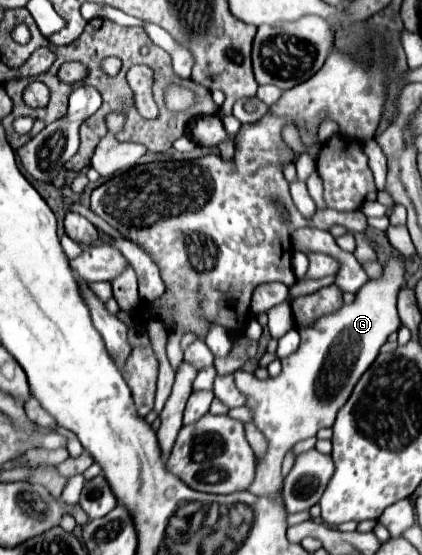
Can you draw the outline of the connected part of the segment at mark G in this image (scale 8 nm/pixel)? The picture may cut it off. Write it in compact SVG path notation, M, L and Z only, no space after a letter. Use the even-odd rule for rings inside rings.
M390 258L382 268L382 276L378 280L368 280L356 292L356 298L354 298L352 304L340 306L340 310L336 310L336 314L326 314L324 318L318 318L316 326L308 326L308 330L298 330L298 334L302 338L300 348L294 354L290 354L288 358L282 360L280 376L268 378L268 380L258 380L254 374L248 374L244 370L238 370L234 374L236 386L248 396L246 406L250 406L252 412L254 412L254 424L268 438L268 452L262 458L262 462L258 462L256 480L252 482L248 492L252 492L256 496L274 498L282 490L282 472L280 470L282 470L284 454L296 442L300 442L304 438L310 438L310 436L316 436L316 432L320 428L328 428L328 426L334 424L336 412L344 406L344 402L352 394L352 388L358 382L358 378L376 360L376 356L380 352L380 346L386 342L386 338L400 328L396 298L398 298L398 292L400 292L402 284L404 284L404 274L406 274L404 260L402 258Z

